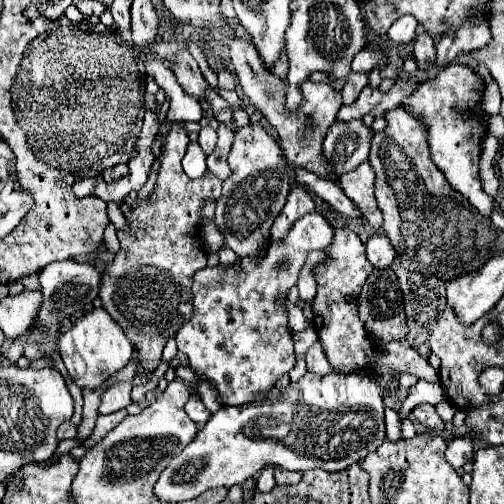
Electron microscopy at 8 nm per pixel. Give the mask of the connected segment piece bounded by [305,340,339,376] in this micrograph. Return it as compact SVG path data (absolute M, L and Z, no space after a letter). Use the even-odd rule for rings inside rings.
M317 340L317 342L307 350L305 360L307 360L307 370L309 370L309 372L321 374L321 376L327 376L327 374L339 374L339 370L335 370L335 368L329 364L321 340Z

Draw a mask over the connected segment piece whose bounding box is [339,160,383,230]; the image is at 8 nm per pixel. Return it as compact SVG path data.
M365 160L353 172L343 174L339 178L339 186L345 192L345 196L349 200L353 200L353 204L361 210L365 222L373 230L379 230L383 226L383 216L381 216L381 210L373 196L373 180L375 180L375 172L369 166L369 162Z

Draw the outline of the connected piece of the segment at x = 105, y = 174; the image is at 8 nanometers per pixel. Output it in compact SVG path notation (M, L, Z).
M117 164L117 166L113 166L113 168L107 168L107 170L103 170L101 172L101 180L117 180L117 178L121 178L123 174L127 174L127 164Z

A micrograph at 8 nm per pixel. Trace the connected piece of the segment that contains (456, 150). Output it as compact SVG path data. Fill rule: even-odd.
M449 64L439 70L433 80L425 80L415 88L415 92L403 102L415 116L421 116L427 126L427 142L431 150L431 160L445 174L447 182L461 192L485 218L491 216L495 208L495 198L485 194L479 180L479 154L481 142L485 138L485 124L475 120L475 104L481 100L483 80L463 64Z

